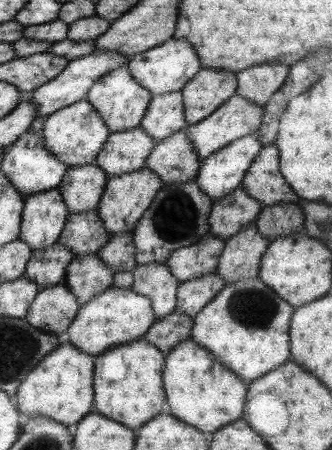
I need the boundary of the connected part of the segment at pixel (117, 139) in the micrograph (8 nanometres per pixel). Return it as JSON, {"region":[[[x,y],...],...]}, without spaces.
{"region":[[[141,127],[109,133],[101,150],[96,156],[96,165],[105,172],[106,177],[129,174],[140,170],[145,165],[145,159],[153,150],[153,139]]]}

